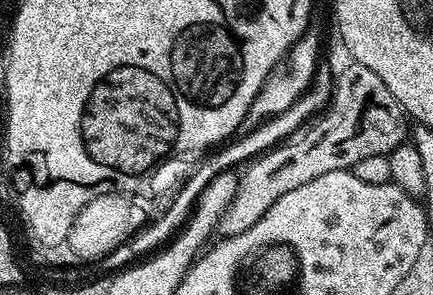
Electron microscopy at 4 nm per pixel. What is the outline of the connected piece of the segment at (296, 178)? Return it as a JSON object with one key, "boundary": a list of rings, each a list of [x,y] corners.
{"boundary":[[[348,62],[344,69],[339,69],[335,77],[332,100],[323,115],[315,122],[309,123],[295,138],[286,139],[272,147],[258,162],[247,165],[239,173],[234,198],[220,219],[219,235],[233,236],[242,234],[242,230],[250,230],[250,226],[254,226],[254,222],[258,222],[258,218],[262,218],[262,214],[266,214],[266,210],[270,210],[270,206],[274,206],[274,202],[282,198],[282,194],[290,194],[290,190],[306,186],[306,182],[314,182],[314,178],[322,178],[322,174],[330,174],[339,168],[351,170],[355,164],[362,162],[362,158],[370,158],[370,154],[387,156],[400,144],[405,143],[409,132],[410,124],[404,110],[394,98],[394,94],[386,90],[382,78],[378,78],[374,70],[366,70],[366,66]]]}

